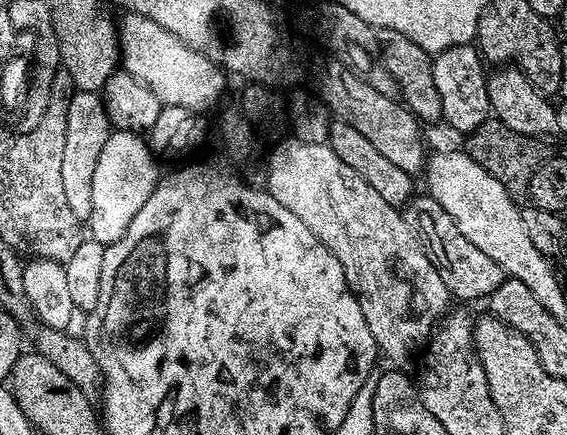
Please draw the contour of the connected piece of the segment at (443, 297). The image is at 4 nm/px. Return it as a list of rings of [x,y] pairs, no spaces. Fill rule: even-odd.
[[[281,139],[276,142],[273,154],[269,157],[269,185],[267,191],[287,211],[292,211],[300,221],[311,230],[311,235],[339,259],[349,284],[349,290],[357,297],[359,307],[367,319],[367,327],[375,339],[378,350],[385,353],[393,363],[401,363],[417,348],[430,340],[435,326],[450,312],[451,298],[447,291],[447,283],[439,275],[428,249],[421,243],[417,230],[405,221],[404,212],[398,206],[387,203],[368,183],[335,151],[328,143],[303,143],[296,139]]]

